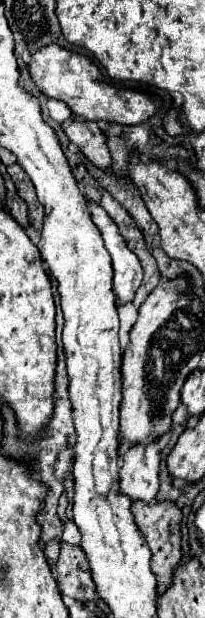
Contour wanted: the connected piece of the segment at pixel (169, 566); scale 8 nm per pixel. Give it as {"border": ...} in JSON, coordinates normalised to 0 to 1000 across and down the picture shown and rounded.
{"border":[[[654,809],[644,812],[644,832],[663,838],[663,848],[683,851],[732,893],[741,893],[741,926],[771,939],[771,961],[790,961],[839,939],[849,919],[888,906],[888,861],[878,861],[878,841],[888,841],[888,825],[859,819],[839,809],[761,809],[761,812],[702,812],[702,809]]]}

